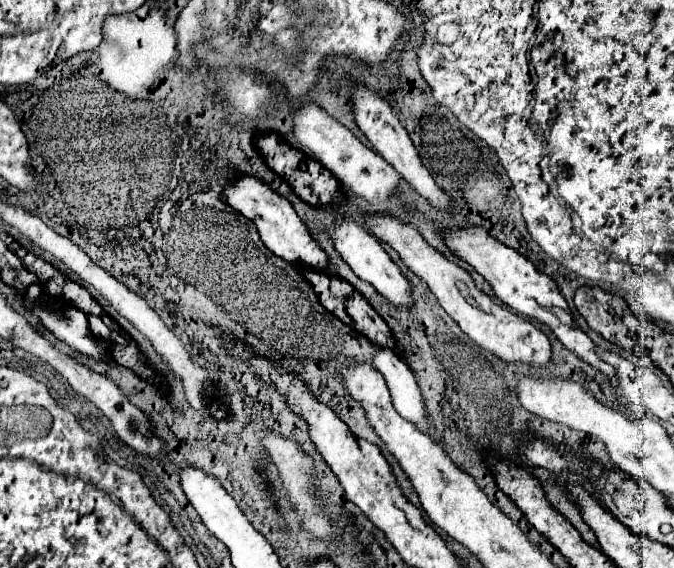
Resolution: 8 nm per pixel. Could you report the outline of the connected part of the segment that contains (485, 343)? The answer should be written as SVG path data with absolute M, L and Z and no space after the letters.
M368 217L366 221L372 227L372 231L376 233L376 237L380 241L392 245L392 249L396 249L396 253L402 257L406 267L428 283L430 291L436 295L436 299L440 301L444 311L482 349L498 355L506 363L526 363L530 367L550 365L552 347L550 347L548 337L538 327L534 327L528 319L524 319L522 315L512 313L508 309L502 309L486 293L476 289L472 277L462 267L450 263L440 251L430 247L412 225L392 219L392 217Z

